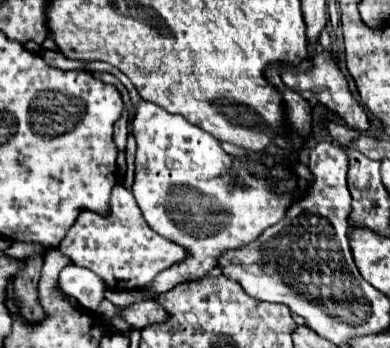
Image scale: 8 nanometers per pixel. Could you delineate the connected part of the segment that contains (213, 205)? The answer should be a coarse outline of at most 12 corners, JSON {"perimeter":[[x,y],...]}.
{"perimeter":[[138,107],[134,199],[188,253],[156,299],[250,245],[310,185],[276,193],[218,139]]}

